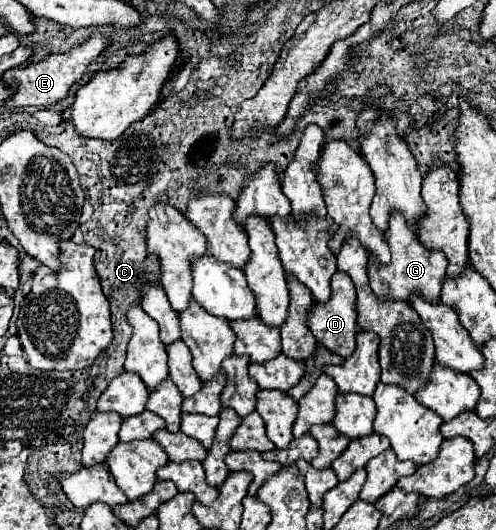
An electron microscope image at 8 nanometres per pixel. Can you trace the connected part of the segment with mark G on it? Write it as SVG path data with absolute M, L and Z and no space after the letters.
M392 210L388 224L390 224L388 244L390 244L390 254L392 254L390 264L376 266L376 256L368 254L368 274L370 274L370 286L372 286L374 294L384 300L400 298L400 300L408 302L408 298L414 292L420 292L428 302L438 302L442 280L446 276L446 266L448 266L444 252L424 248L416 236L414 228L404 220L404 216L400 212Z

